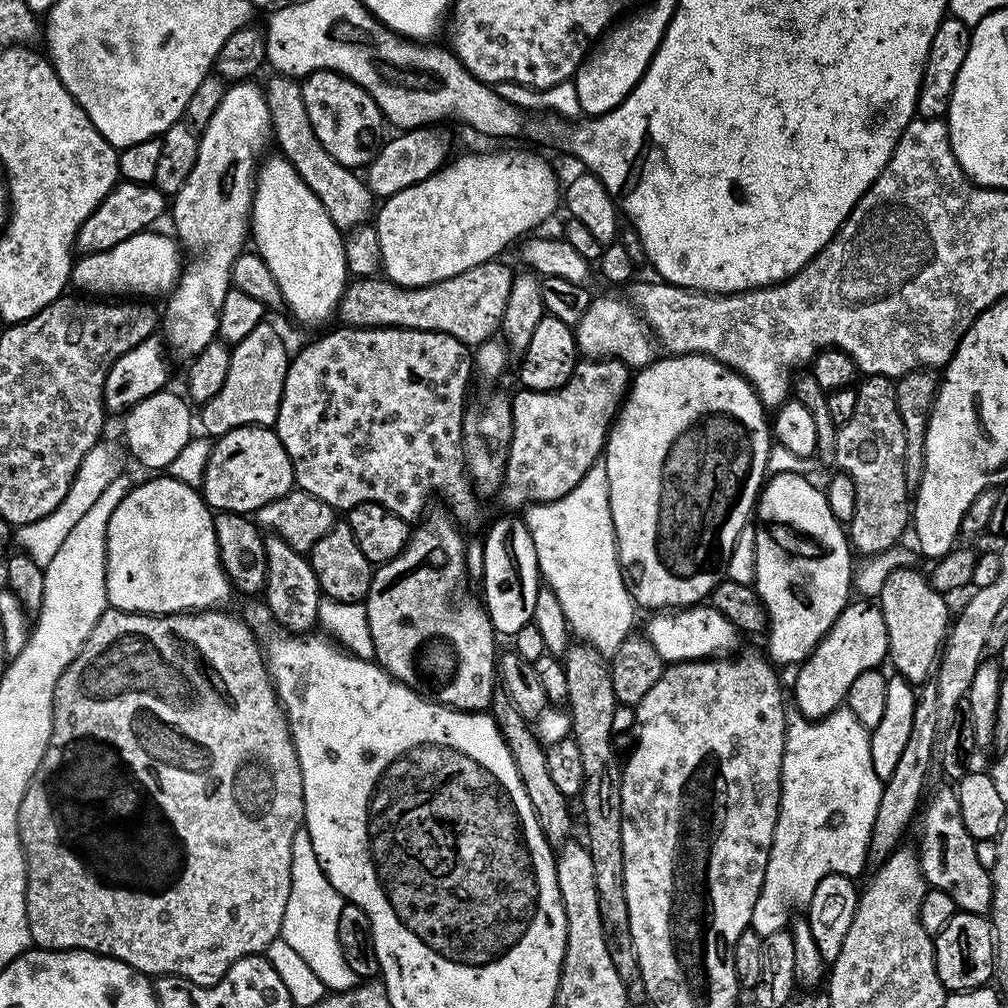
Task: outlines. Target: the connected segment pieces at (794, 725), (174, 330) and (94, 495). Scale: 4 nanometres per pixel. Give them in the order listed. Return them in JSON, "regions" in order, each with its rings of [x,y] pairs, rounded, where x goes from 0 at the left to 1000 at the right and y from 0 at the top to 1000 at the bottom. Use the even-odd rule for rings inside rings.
{"regions":[[[[839,700],[828,702],[814,714],[783,713],[776,752],[774,807],[760,855],[760,871],[752,887],[752,895],[748,895],[744,918],[745,924],[755,931],[781,922],[784,917],[782,904],[786,897],[801,899],[815,871],[827,867],[849,871],[859,861],[867,808],[871,808],[871,796],[875,796],[877,783],[877,775],[867,768],[867,756],[863,752],[864,735],[862,723],[857,722]]],[[[254,81],[231,82],[223,90],[216,109],[212,109],[212,117],[208,117],[208,121],[200,125],[197,132],[196,157],[192,157],[192,169],[188,169],[188,177],[185,177],[181,188],[177,188],[177,192],[170,195],[169,218],[171,214],[171,222],[175,225],[173,234],[185,251],[186,257],[182,259],[174,284],[162,299],[164,302],[163,310],[161,306],[161,337],[166,348],[170,352],[172,349],[173,352],[180,353],[183,359],[189,358],[190,354],[204,347],[209,337],[215,336],[220,300],[224,300],[224,292],[230,286],[232,256],[236,256],[239,250],[243,249],[248,238],[250,191],[254,185],[256,160],[263,154],[262,146],[268,143],[269,135],[270,121],[262,96],[262,87],[254,84]]],[[[103,438],[96,440],[87,447],[85,454],[81,454],[81,462],[77,462],[77,470],[73,470],[73,478],[69,482],[69,486],[65,486],[65,494],[62,494],[62,498],[58,498],[55,506],[50,506],[50,510],[46,510],[46,514],[38,514],[38,518],[22,520],[15,525],[14,536],[19,547],[29,552],[38,563],[43,564],[52,557],[54,549],[68,533],[69,526],[80,517],[80,513],[83,513],[84,509],[88,508],[89,502],[92,502],[93,498],[100,493],[101,486],[115,473],[117,469],[115,452],[106,444],[105,440]]]]}

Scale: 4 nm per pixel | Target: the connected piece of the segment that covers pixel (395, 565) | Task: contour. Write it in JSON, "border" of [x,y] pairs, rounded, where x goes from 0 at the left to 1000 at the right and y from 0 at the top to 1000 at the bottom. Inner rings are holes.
{"border":[[[426,507],[408,525],[405,541],[400,544],[396,552],[392,552],[390,556],[384,556],[381,560],[376,561],[369,568],[365,594],[360,596],[360,600],[363,605],[363,613],[367,617],[367,633],[371,633],[371,645],[373,646],[372,658],[382,663],[398,679],[432,694],[434,698],[440,698],[444,702],[452,702],[455,706],[479,706],[487,699],[488,688],[494,679],[494,642],[492,643],[494,628],[488,624],[488,618],[479,598],[473,592],[471,595],[460,584],[464,579],[466,561],[462,555],[462,536],[456,533],[457,525],[443,507],[428,508]]]}

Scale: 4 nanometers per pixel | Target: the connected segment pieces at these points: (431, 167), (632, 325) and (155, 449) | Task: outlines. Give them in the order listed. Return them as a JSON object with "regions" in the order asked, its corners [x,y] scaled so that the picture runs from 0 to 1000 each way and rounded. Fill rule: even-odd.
{"regions":[[[[422,125],[420,127],[404,128],[393,133],[389,139],[384,138],[374,151],[372,157],[368,160],[361,171],[361,180],[368,188],[370,195],[382,198],[393,191],[397,191],[407,185],[418,183],[423,177],[429,176],[431,172],[437,170],[445,158],[446,135],[444,132],[435,129],[433,125]]],[[[593,293],[587,297],[585,304],[581,304],[581,312],[569,322],[572,350],[585,357],[615,357],[624,367],[642,365],[649,356],[649,334],[638,313],[619,298]]],[[[160,387],[149,391],[145,396],[138,397],[131,405],[122,410],[123,437],[131,447],[131,452],[143,464],[151,466],[166,466],[169,458],[181,450],[188,437],[191,436],[192,409],[188,398],[175,389]]]]}

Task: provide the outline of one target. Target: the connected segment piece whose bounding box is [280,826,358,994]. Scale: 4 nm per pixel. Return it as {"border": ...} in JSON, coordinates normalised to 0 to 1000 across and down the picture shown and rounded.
{"border":[[[299,820],[292,827],[292,839],[288,843],[288,891],[284,891],[284,907],[280,907],[278,929],[297,946],[303,961],[313,967],[326,985],[346,984],[354,979],[355,969],[347,962],[343,950],[339,950],[339,938],[335,935],[335,907],[339,907],[341,890],[327,879],[327,871],[312,847],[312,835],[308,835],[305,821]]]}

